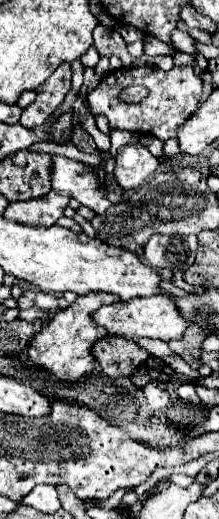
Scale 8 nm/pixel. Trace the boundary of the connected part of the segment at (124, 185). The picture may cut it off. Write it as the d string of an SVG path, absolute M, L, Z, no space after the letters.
M126 144L116 154L116 168L112 176L124 192L136 190L150 174L154 174L158 164L158 158L152 156L146 146Z

